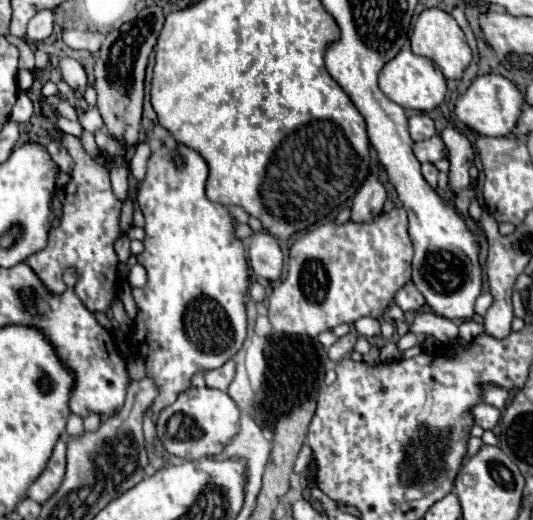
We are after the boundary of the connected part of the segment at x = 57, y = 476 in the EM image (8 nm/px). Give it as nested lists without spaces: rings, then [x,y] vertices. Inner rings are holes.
[[[61,438],[57,442],[57,446],[53,448],[53,456],[49,458],[47,468],[27,490],[27,496],[31,500],[37,500],[39,504],[43,504],[45,500],[49,500],[49,496],[53,496],[53,492],[57,492],[57,488],[65,476],[65,448],[67,448],[65,440]]]

